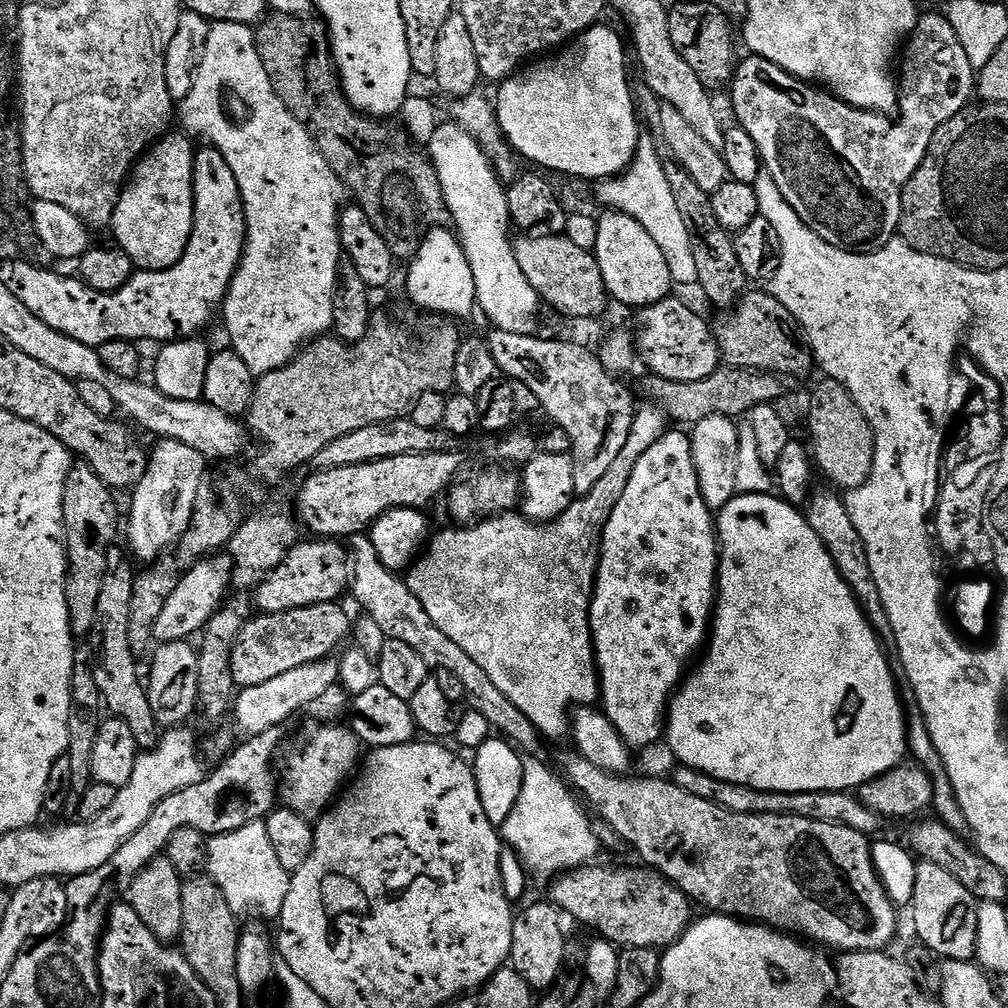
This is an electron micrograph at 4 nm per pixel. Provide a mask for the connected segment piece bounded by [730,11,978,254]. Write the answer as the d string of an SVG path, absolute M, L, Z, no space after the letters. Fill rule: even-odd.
M925 11L921 15L920 21L917 22L916 29L912 31L906 47L903 49L902 60L903 56L904 65L901 68L899 65L898 68L898 91L900 93L898 117L900 116L900 124L891 124L893 121L889 117L880 115L879 112L867 112L861 108L850 106L844 100L839 100L837 96L833 96L831 92L821 90L811 83L790 75L774 62L763 60L760 56L749 55L747 57L748 60L741 59L734 73L734 79L730 85L730 93L732 92L732 108L736 111L735 123L744 128L746 134L750 134L750 138L754 138L754 146L758 146L763 167L774 178L778 190L782 190L782 198L786 198L786 202L790 202L790 206L794 206L798 218L802 218L802 222L806 222L806 226L810 230L814 230L814 234L818 234L818 238L830 242L830 246L835 248L845 248L848 252L867 254L869 252L879 252L881 248L885 248L885 246L897 239L900 230L900 219L904 213L904 188L912 181L914 174L920 169L925 158L928 157L928 148L932 144L934 134L946 122L950 122L955 116L959 116L961 112L965 111L973 103L974 89L978 84L978 72L972 68L966 51L962 48L962 42L958 40L958 35L955 34L947 15L940 13L939 16L936 12Z

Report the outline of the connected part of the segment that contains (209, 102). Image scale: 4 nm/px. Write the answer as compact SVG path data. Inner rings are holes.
M222 20L211 25L195 69L195 84L187 98L179 101L178 122L179 125L181 122L181 129L187 135L206 138L211 147L218 149L238 180L248 213L248 242L228 298L222 305L222 320L224 316L228 323L231 351L236 352L246 366L250 366L252 373L261 377L267 372L287 367L297 359L305 345L333 331L336 323L336 290L342 271L338 227L342 213L340 203L346 197L346 189L334 170L330 170L328 159L312 141L312 133L304 129L290 110L286 110L282 98L278 97L253 36L253 29L247 24ZM229 86L252 108L254 116L246 124L234 123L225 106L225 92Z

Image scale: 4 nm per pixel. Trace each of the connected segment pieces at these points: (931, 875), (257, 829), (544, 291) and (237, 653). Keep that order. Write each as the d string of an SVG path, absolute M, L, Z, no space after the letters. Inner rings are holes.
M929 860L923 861L916 871L916 894L912 906L916 932L930 951L937 952L944 960L971 961L977 955L982 904L969 888L950 874L950 870L942 870L942 866L934 866Z
M255 820L233 832L211 837L210 876L237 913L273 918L281 915L293 882L293 877L278 860L278 850L270 840L270 830L264 820Z
M521 235L514 244L518 266L526 274L526 282L534 286L541 301L557 308L564 316L573 316L576 320L592 320L600 316L610 305L606 282L592 252L574 246L567 236L530 236Z
M339 603L315 604L279 614L260 614L249 620L240 631L236 649L232 652L237 685L241 689L262 686L262 682L298 670L298 666L327 661L331 657L328 655L354 632L353 617L348 617L347 610L340 607Z

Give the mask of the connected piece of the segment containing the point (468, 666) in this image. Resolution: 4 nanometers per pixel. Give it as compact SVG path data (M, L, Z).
M364 534L353 536L350 548L351 591L353 593L356 591L357 602L365 608L363 611L370 618L382 626L387 639L406 642L406 646L418 650L418 654L422 654L429 669L436 670L436 667L440 667L442 671L449 672L464 687L464 692L468 695L467 707L471 711L482 714L488 725L501 737L511 741L521 753L532 758L539 757L542 737L534 722L530 722L530 718L526 718L526 714L522 714L522 710L518 710L518 706L514 706L514 702L510 702L510 698L506 698L506 694L502 694L502 690L494 686L490 674L486 674L486 670L482 670L482 666L478 666L478 662L474 662L474 658L470 658L470 654L466 654L466 650L462 650L462 646L458 646L454 638L446 638L446 634L442 634L442 630L434 626L430 614L426 614L422 602L418 602L418 598L410 591L407 583L381 562L372 539Z

